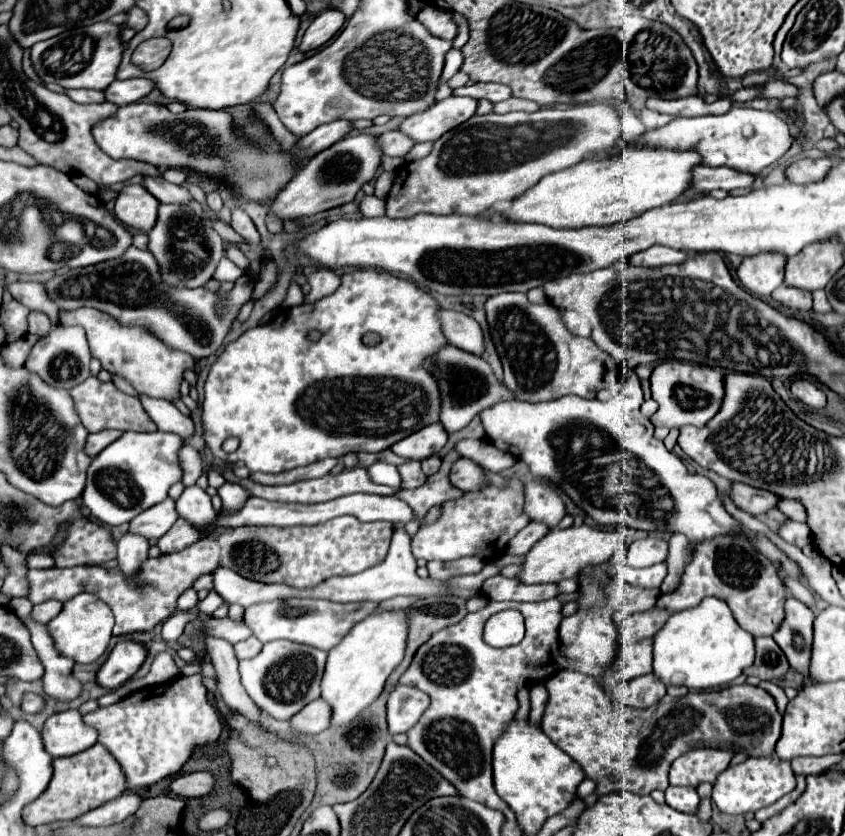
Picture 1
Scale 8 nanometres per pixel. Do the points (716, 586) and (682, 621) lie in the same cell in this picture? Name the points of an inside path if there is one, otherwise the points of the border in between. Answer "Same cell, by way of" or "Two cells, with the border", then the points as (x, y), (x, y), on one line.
Two cells, with the border (670, 615), (695, 608), (705, 598), (720, 598), (729, 605), (737, 624), (754, 637)

